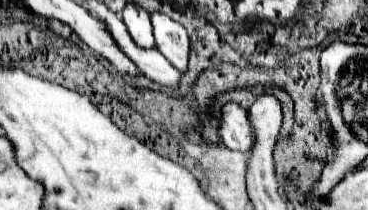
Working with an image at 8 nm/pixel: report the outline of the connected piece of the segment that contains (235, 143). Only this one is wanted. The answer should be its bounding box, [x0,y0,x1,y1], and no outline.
[218,102,252,154]

